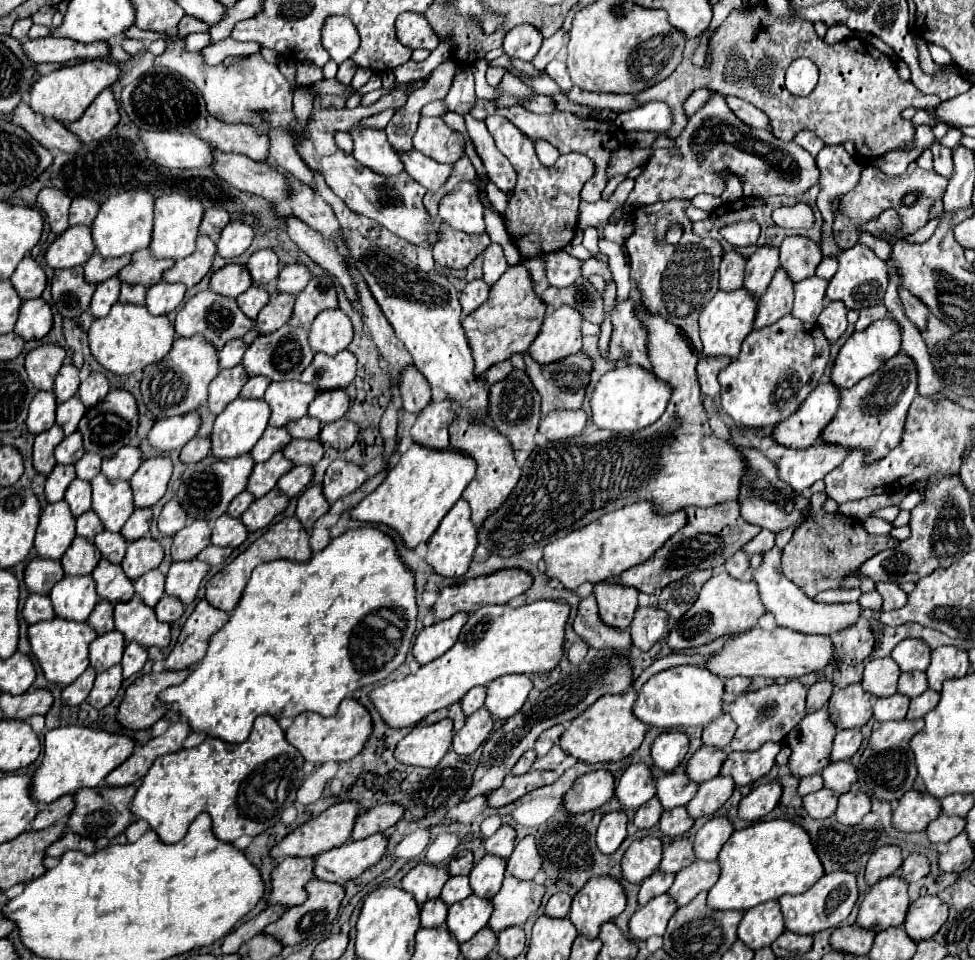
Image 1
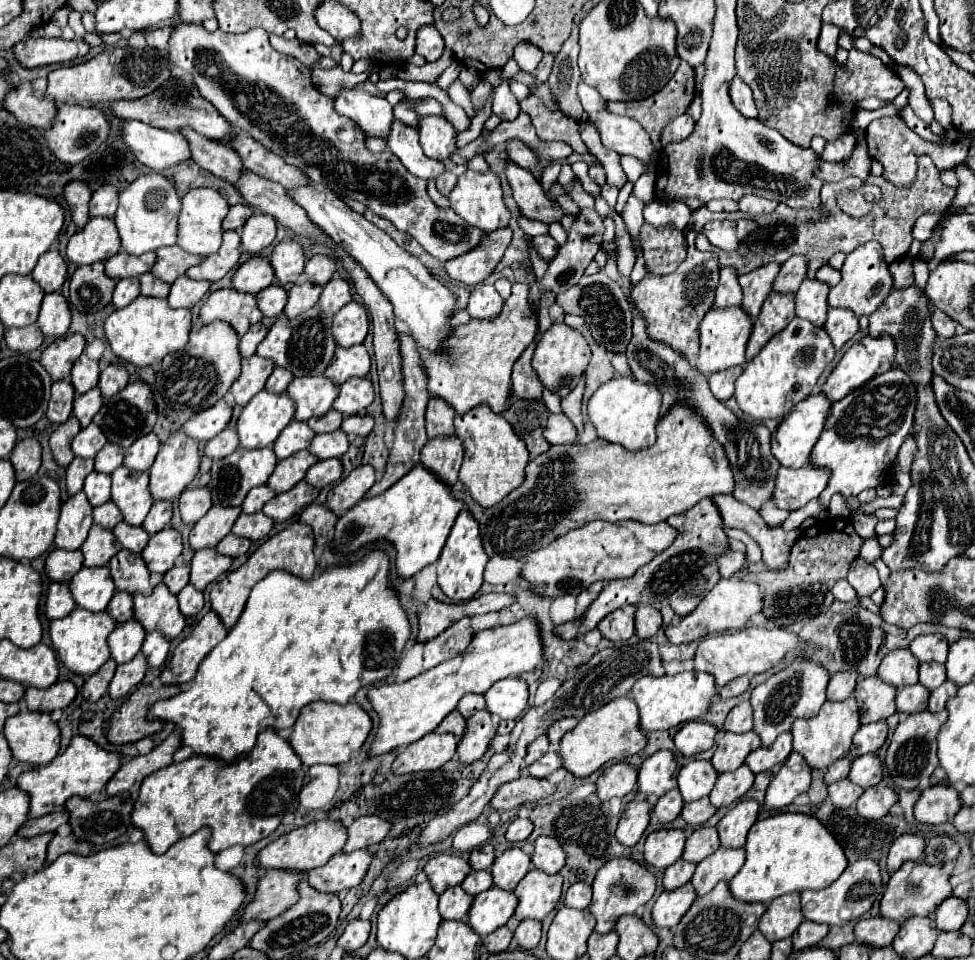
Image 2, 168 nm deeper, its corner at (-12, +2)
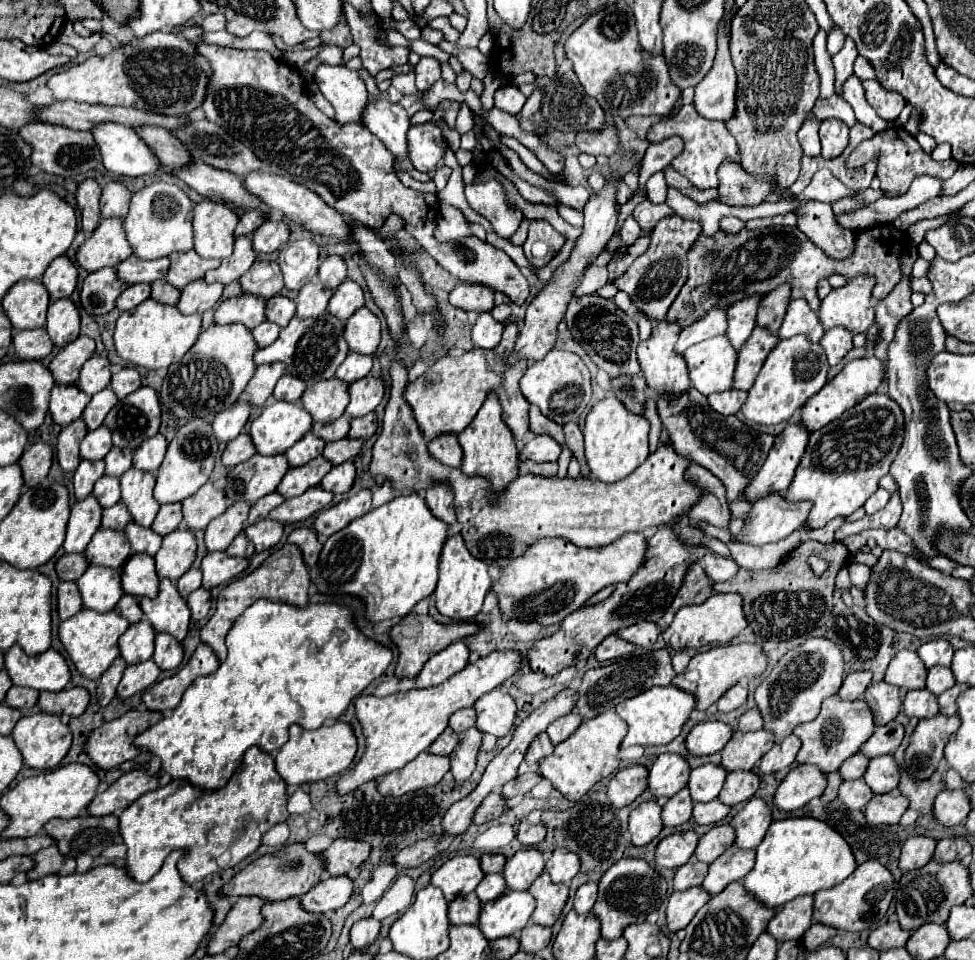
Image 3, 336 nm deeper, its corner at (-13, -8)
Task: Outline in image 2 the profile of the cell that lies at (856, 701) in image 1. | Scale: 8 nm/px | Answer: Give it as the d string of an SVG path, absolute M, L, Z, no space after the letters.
M878 676L858 680L854 688L854 698L860 706L860 722L870 724L892 716L896 712L894 696L896 688L882 682Z

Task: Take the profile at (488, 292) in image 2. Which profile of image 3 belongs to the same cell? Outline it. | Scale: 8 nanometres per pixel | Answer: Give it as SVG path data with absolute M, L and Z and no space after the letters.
M483 312L475 326L473 326L473 344L477 348L483 348L483 350L491 350L499 344L501 340L501 334L503 334L503 324L497 322L489 312Z

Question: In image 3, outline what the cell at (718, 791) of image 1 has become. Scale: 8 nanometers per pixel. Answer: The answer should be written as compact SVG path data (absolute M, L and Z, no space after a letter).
M739 770L739 772L729 772L725 786L719 794L719 800L727 806L735 806L739 802L749 800L757 788L759 788L759 774L757 772L749 772L749 770Z

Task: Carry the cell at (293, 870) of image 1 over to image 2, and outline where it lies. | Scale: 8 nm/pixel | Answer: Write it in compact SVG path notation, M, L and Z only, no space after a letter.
M262 870L256 898L246 906L242 920L272 920L300 900L298 884L304 872Z

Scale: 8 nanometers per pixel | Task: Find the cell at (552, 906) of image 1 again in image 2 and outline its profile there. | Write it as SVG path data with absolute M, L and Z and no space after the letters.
M576 882L568 888L566 892L566 906L570 908L578 908L578 910L584 910L592 900L592 888L586 884L586 882Z

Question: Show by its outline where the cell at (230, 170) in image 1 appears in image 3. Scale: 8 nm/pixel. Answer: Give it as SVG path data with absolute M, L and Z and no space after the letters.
M141 126L135 130L139 138L157 154L159 162L167 168L181 168L189 164L191 156L181 142L161 126Z

